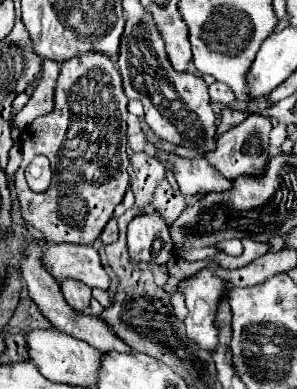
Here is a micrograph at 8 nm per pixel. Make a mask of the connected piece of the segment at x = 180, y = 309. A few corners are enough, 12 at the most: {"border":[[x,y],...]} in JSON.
{"border":[[176,288],[172,294],[172,306],[180,320],[186,316],[184,294]]}

